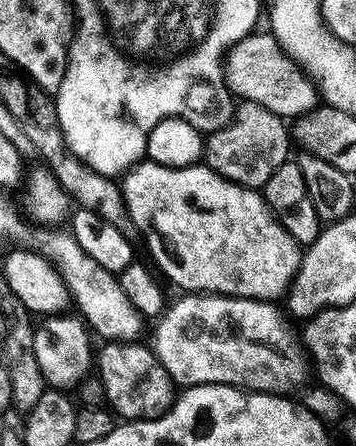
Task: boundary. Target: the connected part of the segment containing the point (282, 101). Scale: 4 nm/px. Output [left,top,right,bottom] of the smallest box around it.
[227,32,319,120]

